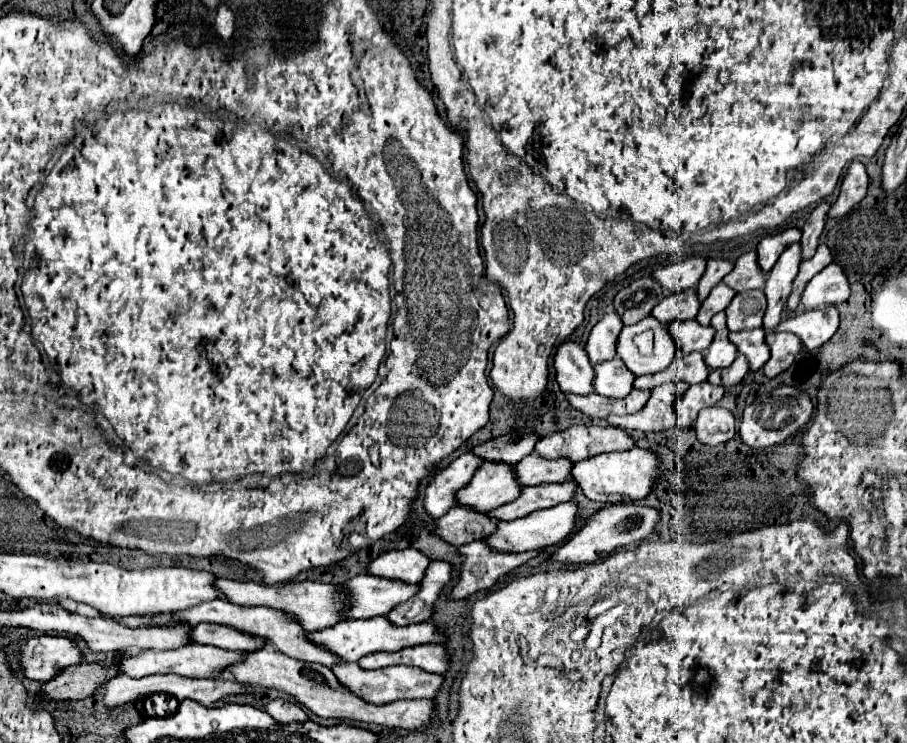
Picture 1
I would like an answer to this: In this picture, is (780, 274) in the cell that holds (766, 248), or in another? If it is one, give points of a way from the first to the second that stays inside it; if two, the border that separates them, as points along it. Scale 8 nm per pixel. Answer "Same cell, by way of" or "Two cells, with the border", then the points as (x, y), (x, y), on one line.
Two cells, with the border (766, 274), (776, 265), (784, 250), (799, 244)

